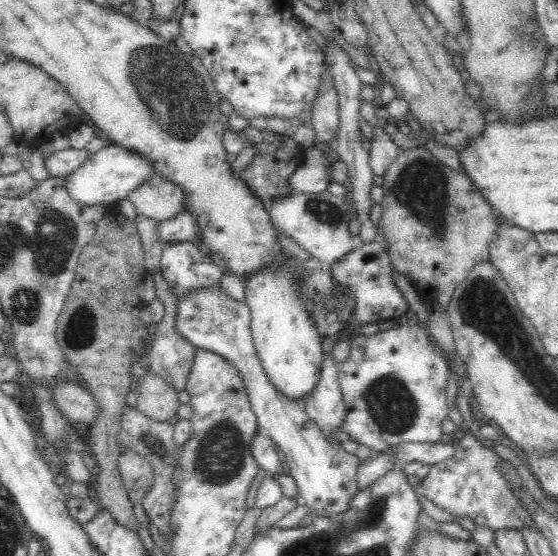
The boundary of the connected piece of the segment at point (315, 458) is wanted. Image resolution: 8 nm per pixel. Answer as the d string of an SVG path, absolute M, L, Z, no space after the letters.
M210 285L191 289L185 295L177 295L176 299L177 332L189 344L193 344L195 349L201 348L219 354L237 368L259 429L283 451L286 457L285 464L291 469L291 476L299 489L299 495L313 510L313 515L333 516L344 513L360 491L357 473L361 464L355 454L336 447L322 435L319 426L310 419L300 401L283 395L269 381L254 346L249 306L244 301L235 300L225 294L221 287Z

